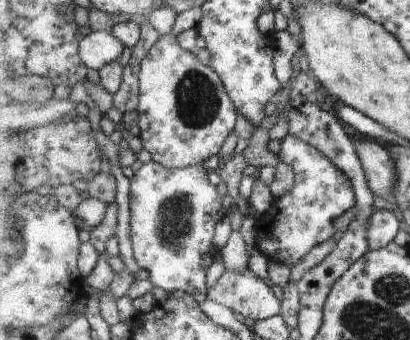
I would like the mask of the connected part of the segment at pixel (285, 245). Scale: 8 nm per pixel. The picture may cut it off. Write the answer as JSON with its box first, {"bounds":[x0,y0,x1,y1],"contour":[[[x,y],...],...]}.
{"bounds":[256,135,358,268],"contour":[[[287,135],[281,146],[281,151],[278,154],[279,160],[292,166],[295,172],[295,185],[289,192],[286,192],[280,198],[276,198],[276,206],[272,210],[269,210],[265,216],[257,218],[258,234],[261,239],[257,241],[256,248],[266,255],[267,258],[281,264],[287,264],[287,266],[293,268],[317,244],[327,242],[327,240],[333,238],[335,233],[339,231],[334,227],[334,220],[341,218],[343,214],[347,214],[349,210],[356,208],[358,198],[354,183],[349,178],[349,175],[345,174],[345,171],[341,170],[327,154],[323,154],[322,150],[315,148],[315,146],[309,144],[306,140],[299,140],[299,138],[291,135]]]}

